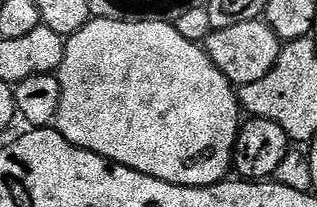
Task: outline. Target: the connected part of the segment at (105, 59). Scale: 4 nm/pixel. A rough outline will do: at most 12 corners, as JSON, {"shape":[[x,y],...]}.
{"shape":[[90,18],[55,129],[180,187],[230,174],[234,84],[172,22]]}

